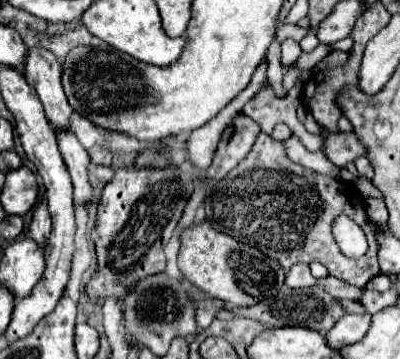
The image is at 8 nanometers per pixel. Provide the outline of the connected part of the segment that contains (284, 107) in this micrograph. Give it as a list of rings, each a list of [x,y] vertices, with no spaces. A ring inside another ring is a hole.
[[[297,82],[285,100],[277,100],[273,88],[263,88],[255,94],[253,100],[249,100],[243,108],[243,114],[253,118],[263,132],[271,134],[273,126],[282,122],[289,126],[292,134],[297,136],[309,151],[321,150],[324,138],[307,132],[303,124],[297,118],[297,109],[303,98],[303,84]]]

